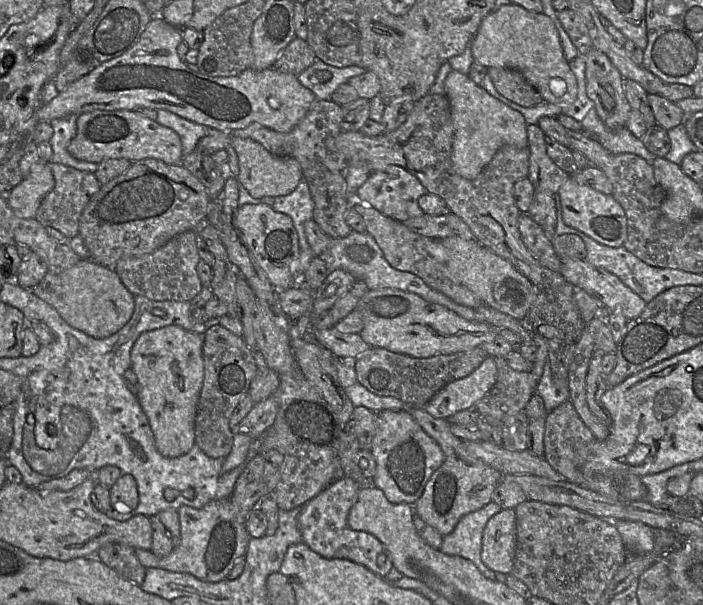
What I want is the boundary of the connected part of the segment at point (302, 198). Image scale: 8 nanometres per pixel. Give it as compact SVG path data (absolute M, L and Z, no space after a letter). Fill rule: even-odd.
M304 180L297 185L293 192L286 196L253 198L241 184L239 184L238 190L239 205L265 203L276 212L290 216L298 234L300 251L310 249L304 224L306 221L313 219L314 202L309 187Z

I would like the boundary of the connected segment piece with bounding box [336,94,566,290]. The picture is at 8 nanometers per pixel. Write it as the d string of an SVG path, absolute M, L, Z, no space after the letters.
M428 94L415 102L406 121L396 130L385 132L376 137L363 135L361 132L342 131L336 138L336 147L347 160L355 154L363 154L372 172L382 171L387 166L395 165L404 168L414 175L426 188L427 193L437 195L448 206L451 213L462 219L474 234L476 240L500 257L508 260L516 269L525 275L538 290L557 288L566 282L560 272L552 271L542 266L525 246L518 227L521 214L515 204L513 188L517 181L529 175L528 147L517 148L506 145L501 147L480 174L472 180L456 174L451 165L451 153L454 130L451 119L450 104L445 94Z

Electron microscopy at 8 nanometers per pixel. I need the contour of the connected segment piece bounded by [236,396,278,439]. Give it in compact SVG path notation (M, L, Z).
M273 396L255 403L246 417L240 422L237 432L260 438L272 426L278 412L278 404Z

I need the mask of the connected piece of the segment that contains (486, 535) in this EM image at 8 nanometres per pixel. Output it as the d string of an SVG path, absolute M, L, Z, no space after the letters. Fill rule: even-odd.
M514 508L502 509L492 516L483 532L481 559L495 573L511 574L516 551L516 513Z

